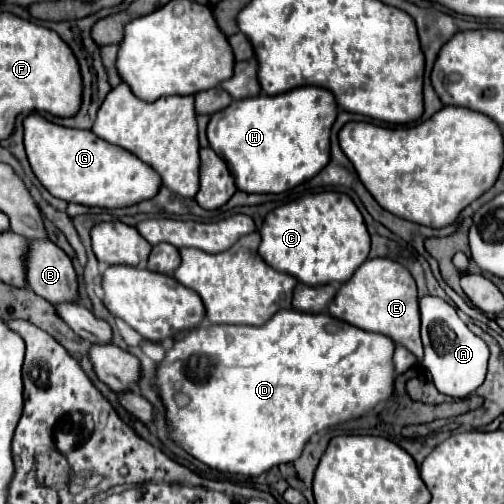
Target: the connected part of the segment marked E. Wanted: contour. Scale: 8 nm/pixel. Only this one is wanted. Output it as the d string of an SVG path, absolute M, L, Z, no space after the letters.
M368 259L358 267L350 281L342 283L334 301L330 303L328 311L352 323L364 331L376 331L388 335L398 345L404 345L412 351L418 361L422 361L422 341L420 341L420 309L418 309L418 295L416 283L408 269L392 259Z

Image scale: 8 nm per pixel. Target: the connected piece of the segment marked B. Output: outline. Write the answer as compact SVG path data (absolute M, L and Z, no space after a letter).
M30 241L28 285L52 305L78 301L78 275L72 261L52 241Z

